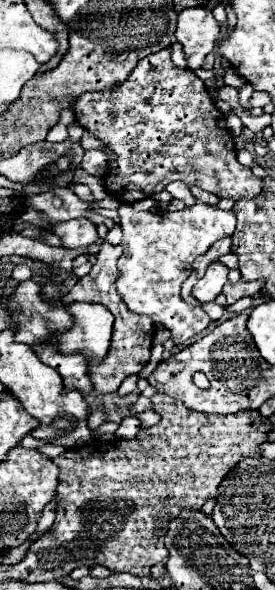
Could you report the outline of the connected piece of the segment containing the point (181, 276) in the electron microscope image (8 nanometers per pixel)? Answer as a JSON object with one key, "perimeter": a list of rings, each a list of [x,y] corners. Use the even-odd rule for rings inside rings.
{"perimeter":[[[196,201],[192,207],[182,211],[134,211],[132,205],[120,205],[120,225],[124,231],[122,247],[124,253],[118,259],[118,279],[116,291],[130,311],[148,315],[154,323],[162,323],[172,331],[176,345],[188,341],[190,337],[202,333],[210,317],[202,307],[188,305],[180,297],[180,287],[192,273],[192,263],[210,249],[218,239],[232,235],[236,229],[236,215],[232,211],[222,211],[216,205],[206,205]]]}

